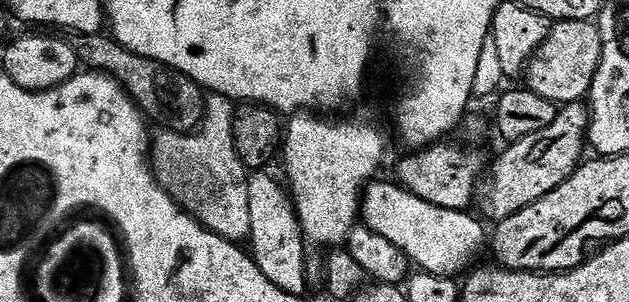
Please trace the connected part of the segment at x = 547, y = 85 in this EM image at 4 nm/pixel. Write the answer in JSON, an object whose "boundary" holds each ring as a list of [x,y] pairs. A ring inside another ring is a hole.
{"boundary":[[[558,20],[550,27],[543,46],[529,59],[524,83],[529,91],[553,104],[576,104],[588,97],[602,54],[601,32],[593,20]]]}

